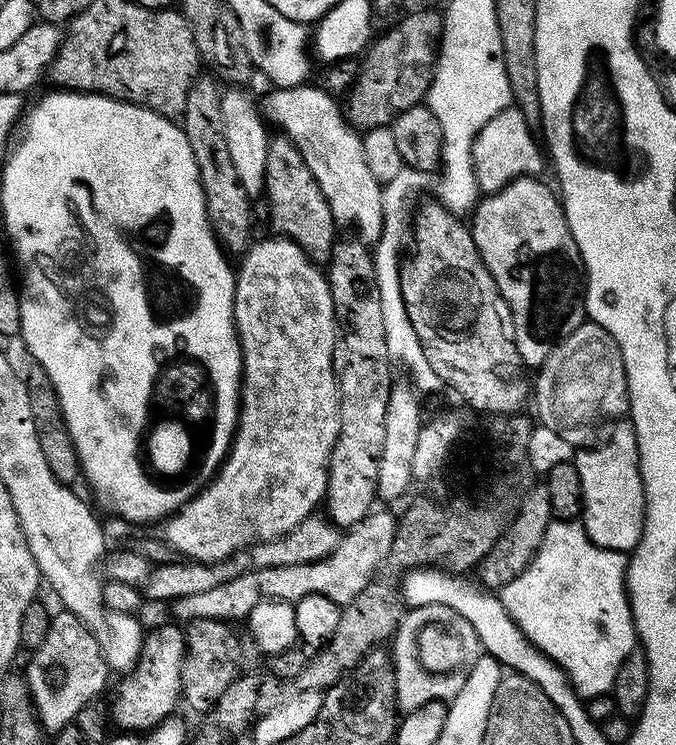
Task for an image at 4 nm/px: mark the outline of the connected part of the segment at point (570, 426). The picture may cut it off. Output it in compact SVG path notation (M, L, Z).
M585 322L580 325L578 330L571 332L565 340L561 340L556 348L552 351L547 358L544 359L544 363L540 365L538 371L535 373L536 376L536 392L534 388L534 404L536 400L536 412L540 415L539 423L543 427L554 430L554 434L562 434L562 438L566 438L566 442L570 442L574 446L584 446L589 443L588 440L596 432L596 427L599 426L600 420L608 420L611 416L620 416L629 411L628 406L628 379L626 378L626 370L624 369L624 363L622 362L622 354L620 353L620 347L618 342L613 338L610 333L605 330L602 326L591 322Z

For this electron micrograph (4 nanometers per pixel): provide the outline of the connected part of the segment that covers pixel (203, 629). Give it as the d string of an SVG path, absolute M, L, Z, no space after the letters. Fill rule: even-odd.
M214 618L187 621L184 634L182 700L196 712L211 713L218 698L222 698L222 694L226 694L226 688L241 675L240 640L232 628L235 627L229 621Z

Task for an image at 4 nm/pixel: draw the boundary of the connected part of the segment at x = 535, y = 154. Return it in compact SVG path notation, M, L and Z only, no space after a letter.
M504 106L493 111L473 143L473 174L476 175L481 193L502 190L511 180L523 176L536 178L541 175L540 171L543 170L544 164L546 168L546 156L538 140L536 145L536 140L532 136L535 136L534 130L516 107Z

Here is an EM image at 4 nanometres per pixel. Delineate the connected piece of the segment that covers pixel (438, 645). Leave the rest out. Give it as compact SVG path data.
M431 603L430 606L411 608L405 613L400 627L392 638L390 653L395 672L397 707L401 713L407 714L434 700L445 702L455 700L459 690L465 686L474 663L483 653L483 648L477 638L477 632L466 618L462 618L456 610L448 606Z

